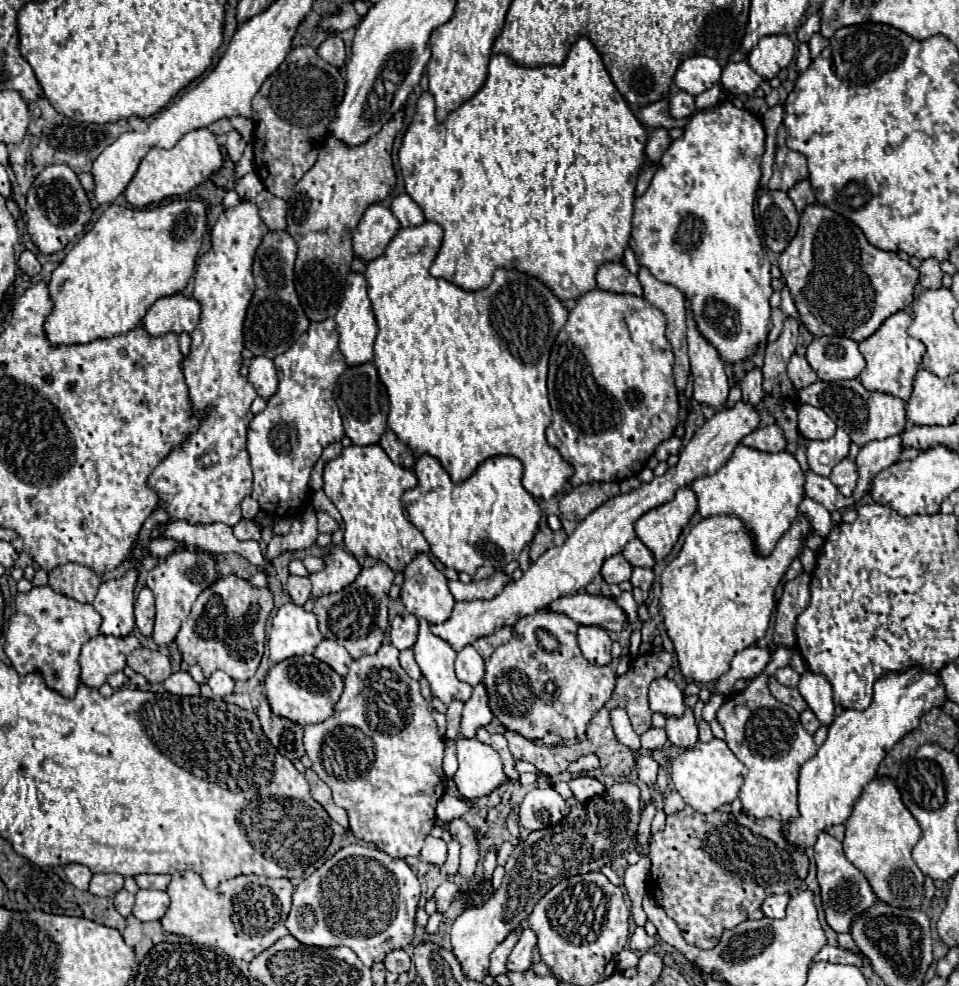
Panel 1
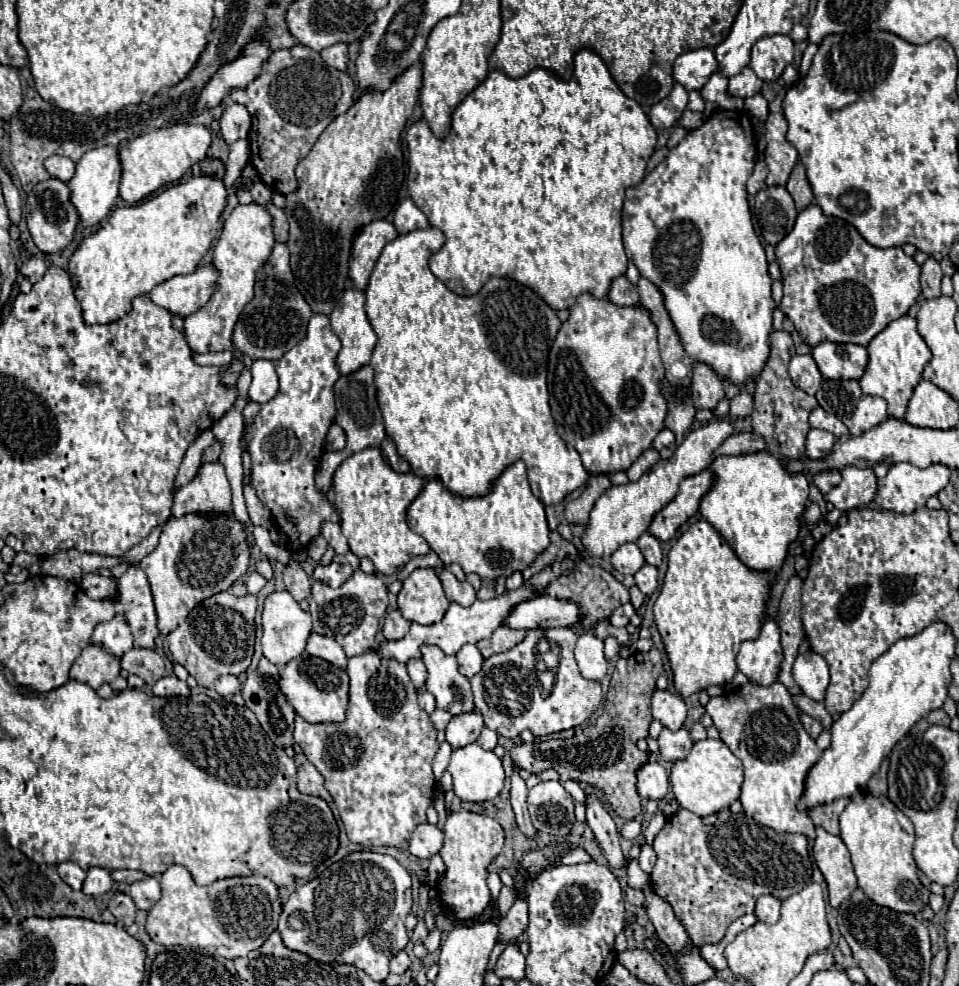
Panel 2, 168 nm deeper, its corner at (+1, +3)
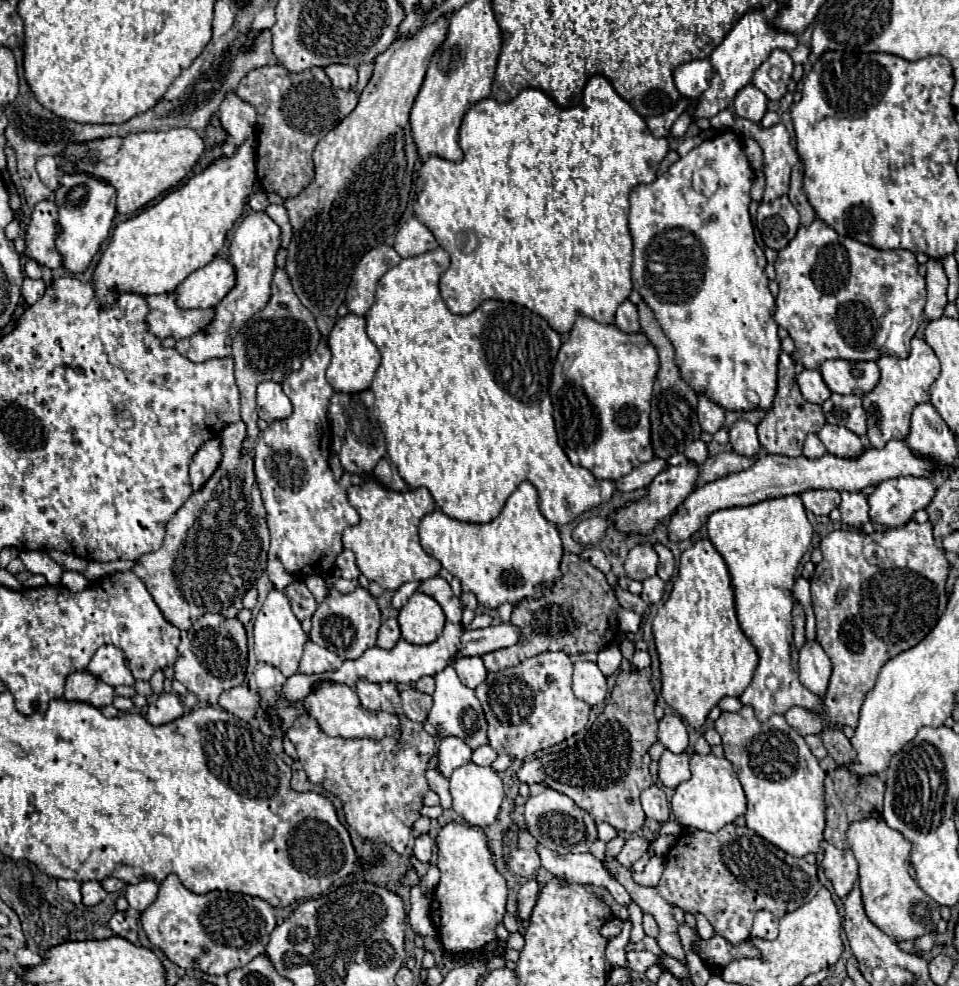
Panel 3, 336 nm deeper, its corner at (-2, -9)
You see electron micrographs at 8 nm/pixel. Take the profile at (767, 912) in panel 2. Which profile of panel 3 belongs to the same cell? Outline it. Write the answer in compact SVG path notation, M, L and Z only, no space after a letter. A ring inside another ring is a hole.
M760 910L754 918L752 936L762 940L774 940L778 936L778 918L768 910Z

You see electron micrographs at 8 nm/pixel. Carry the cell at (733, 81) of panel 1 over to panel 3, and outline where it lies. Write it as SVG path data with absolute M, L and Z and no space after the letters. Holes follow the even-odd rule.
M748 84L746 88L742 88L736 94L734 100L734 112L750 122L760 122L766 114L766 96L762 96L762 92L758 92L758 88L754 88L752 84Z

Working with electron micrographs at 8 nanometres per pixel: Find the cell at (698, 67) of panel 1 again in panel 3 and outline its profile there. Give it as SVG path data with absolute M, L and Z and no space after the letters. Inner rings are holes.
M692 60L686 64L680 64L674 70L674 84L686 98L698 98L710 84L712 78L712 66L708 60Z

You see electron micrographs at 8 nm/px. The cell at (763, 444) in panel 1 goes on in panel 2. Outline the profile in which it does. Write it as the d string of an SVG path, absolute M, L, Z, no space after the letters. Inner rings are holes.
M741 432L741 434L733 434L729 436L717 450L715 456L737 456L737 454L751 454L751 452L761 452L767 448L767 442L763 440L763 436L755 434L755 432Z

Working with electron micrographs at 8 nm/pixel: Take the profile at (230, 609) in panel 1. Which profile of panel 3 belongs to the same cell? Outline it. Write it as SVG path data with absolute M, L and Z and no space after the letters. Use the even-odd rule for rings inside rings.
M204 614L198 618L188 632L182 632L182 642L178 646L178 660L174 664L176 680L182 682L188 692L192 692L200 702L210 706L218 704L222 690L240 686L246 674L246 630L238 618L224 618L220 614Z

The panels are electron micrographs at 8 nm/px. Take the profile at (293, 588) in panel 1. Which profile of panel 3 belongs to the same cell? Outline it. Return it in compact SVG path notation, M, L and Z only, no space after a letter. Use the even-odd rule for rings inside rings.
M292 582L284 588L284 594L290 598L292 604L292 612L294 616L302 622L306 618L312 618L314 610L316 610L316 600L312 596L312 592L306 588L304 582Z

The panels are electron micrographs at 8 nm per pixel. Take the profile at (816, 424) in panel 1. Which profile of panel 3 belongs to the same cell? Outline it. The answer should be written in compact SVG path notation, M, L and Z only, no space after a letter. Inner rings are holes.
M826 424L820 432L818 432L820 440L824 442L826 450L834 456L842 456L842 458L854 458L858 456L858 452L862 452L864 442L860 436L856 436L854 432L850 432L848 428L842 426L832 426Z

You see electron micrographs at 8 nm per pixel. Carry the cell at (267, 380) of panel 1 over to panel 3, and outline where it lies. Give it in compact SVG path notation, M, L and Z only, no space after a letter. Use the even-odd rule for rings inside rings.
M276 382L258 384L258 416L266 422L284 420L292 412L290 398L282 392L282 386Z

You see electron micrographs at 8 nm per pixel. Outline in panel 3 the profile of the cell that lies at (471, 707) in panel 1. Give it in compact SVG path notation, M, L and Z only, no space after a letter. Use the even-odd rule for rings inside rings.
M444 738L440 740L438 746L438 770L444 778L448 778L456 768L460 768L462 764L468 764L472 758L472 750L460 740L460 738Z

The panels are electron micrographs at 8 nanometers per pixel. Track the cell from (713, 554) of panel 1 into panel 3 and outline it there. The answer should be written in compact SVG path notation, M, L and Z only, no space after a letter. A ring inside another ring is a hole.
M698 540L692 548L682 552L678 578L670 592L670 598L664 606L656 612L652 620L652 634L654 644L660 660L660 674L662 674L662 688L660 694L666 704L680 714L692 728L700 728L710 710L718 706L724 696L738 698L752 680L752 672L758 664L756 648L740 630L736 610L734 610L734 592L730 586L730 574L724 564L724 558L712 546L710 540Z

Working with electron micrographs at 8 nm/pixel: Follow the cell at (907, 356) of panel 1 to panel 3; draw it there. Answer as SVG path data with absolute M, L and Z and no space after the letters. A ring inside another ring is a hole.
M912 338L912 350L908 358L894 358L882 354L876 362L882 376L878 386L864 394L864 408L866 408L866 438L872 448L884 448L890 440L904 440L910 432L910 416L914 406L930 400L930 386L940 376L940 362L934 350L920 338Z

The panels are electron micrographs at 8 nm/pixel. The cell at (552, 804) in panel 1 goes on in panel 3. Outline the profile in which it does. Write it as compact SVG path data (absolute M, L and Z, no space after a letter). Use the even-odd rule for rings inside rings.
M546 788L542 794L530 796L526 800L524 818L526 818L526 828L538 840L538 844L542 844L558 854L588 852L592 842L598 840L594 818L586 810L578 808L574 804L574 800L570 800L566 794L552 790L552 788Z

